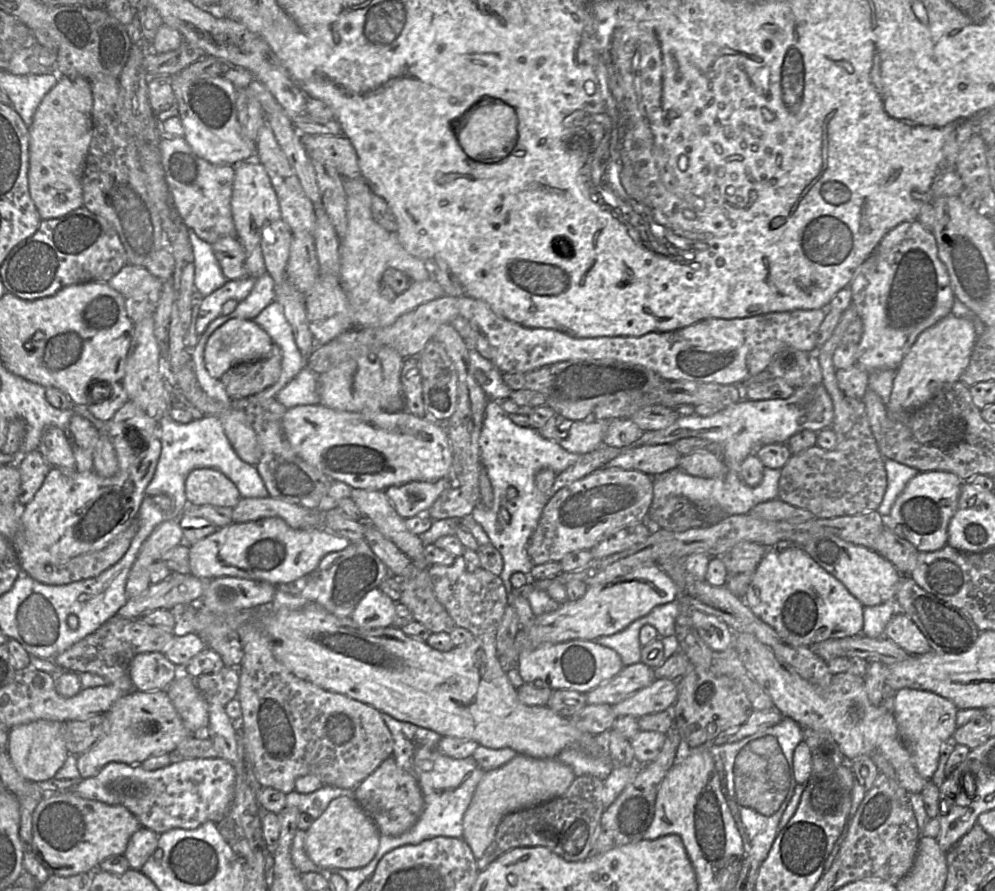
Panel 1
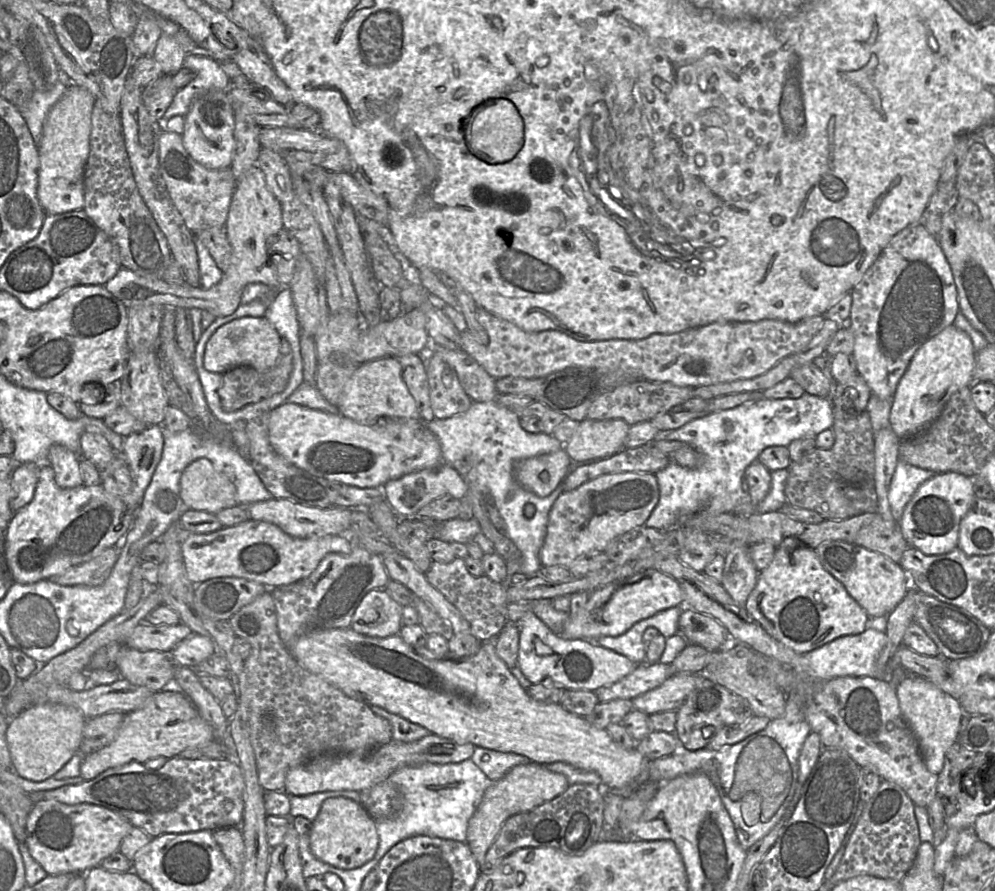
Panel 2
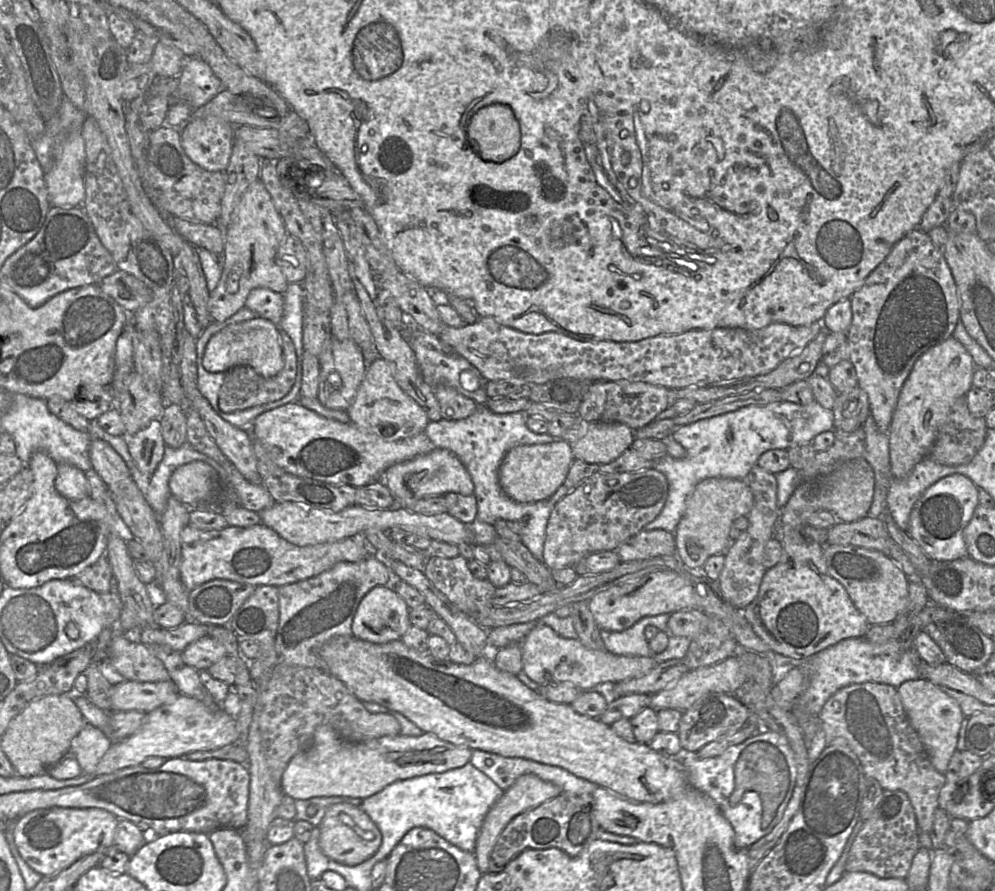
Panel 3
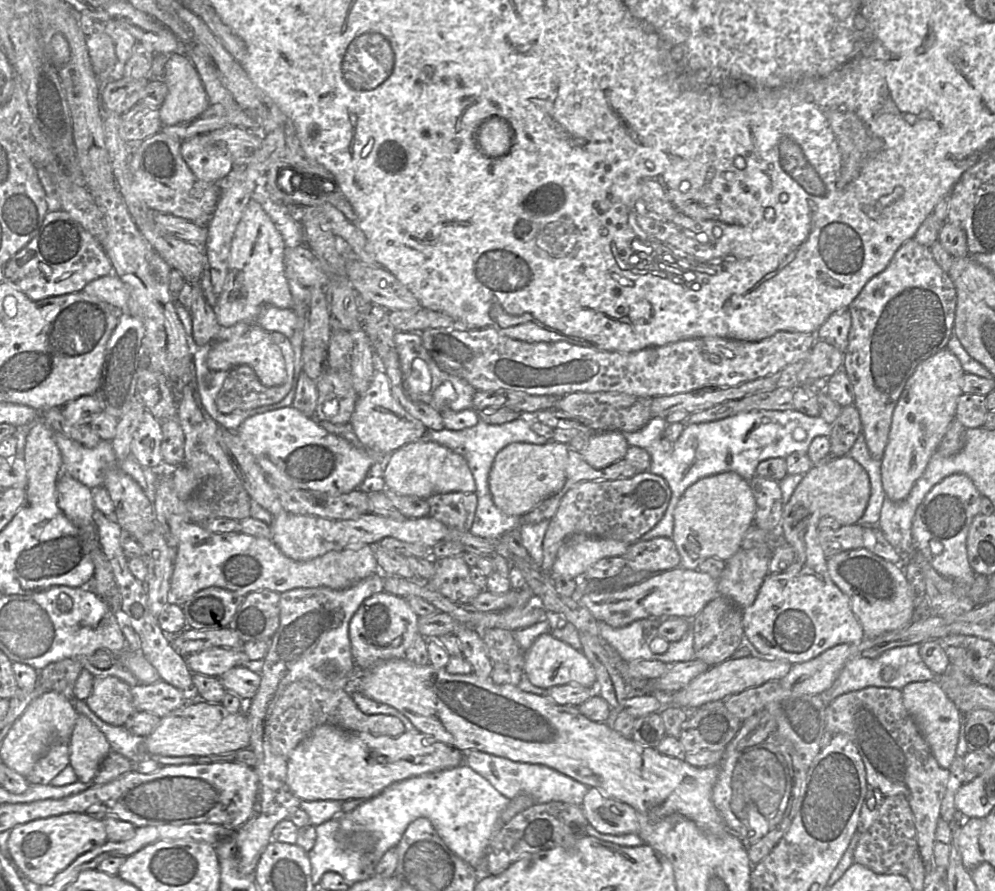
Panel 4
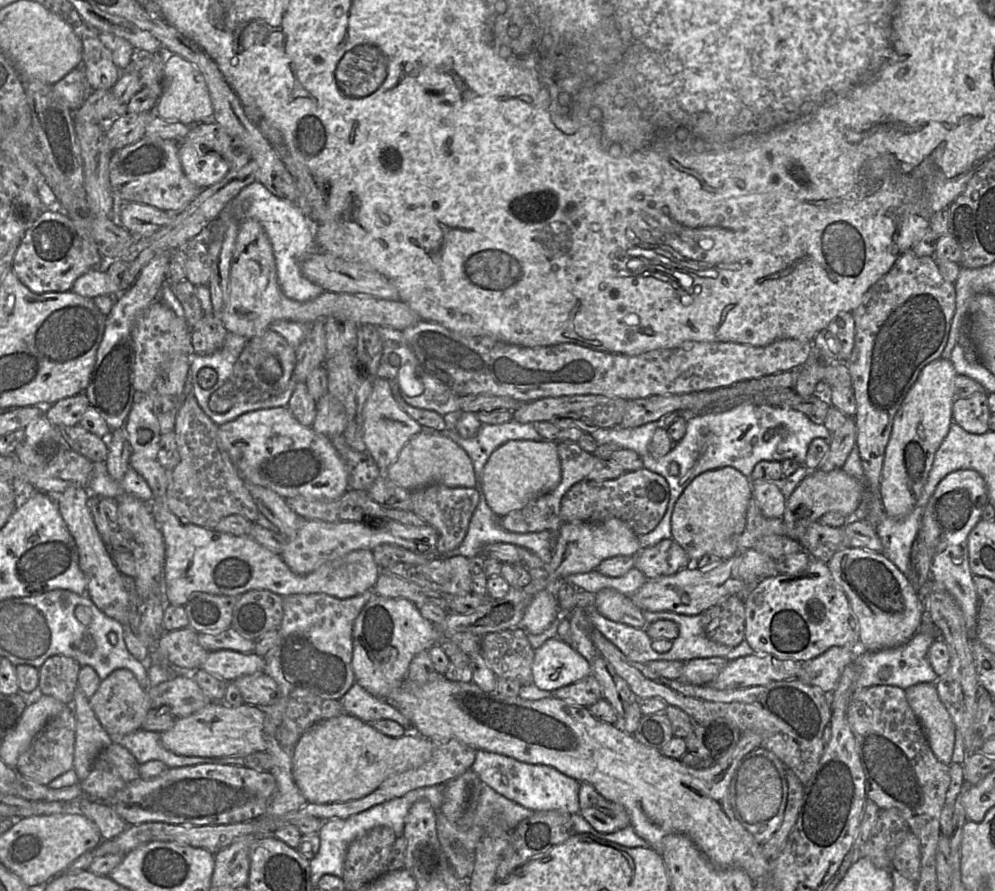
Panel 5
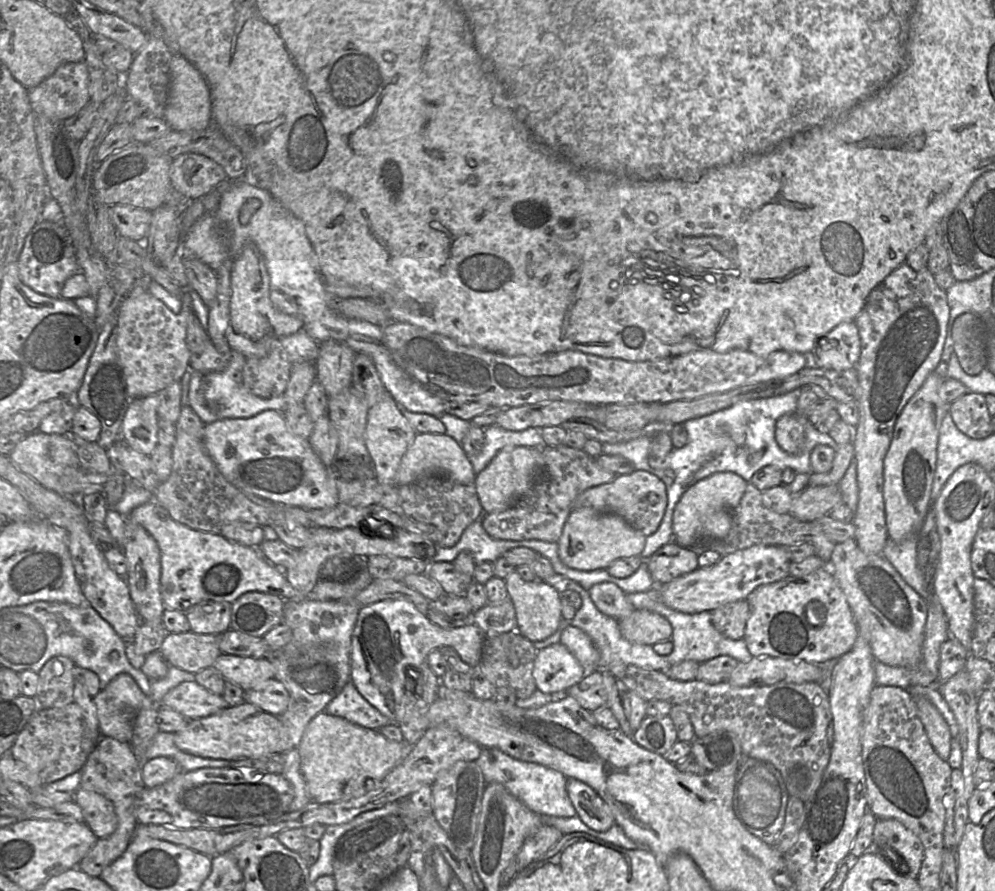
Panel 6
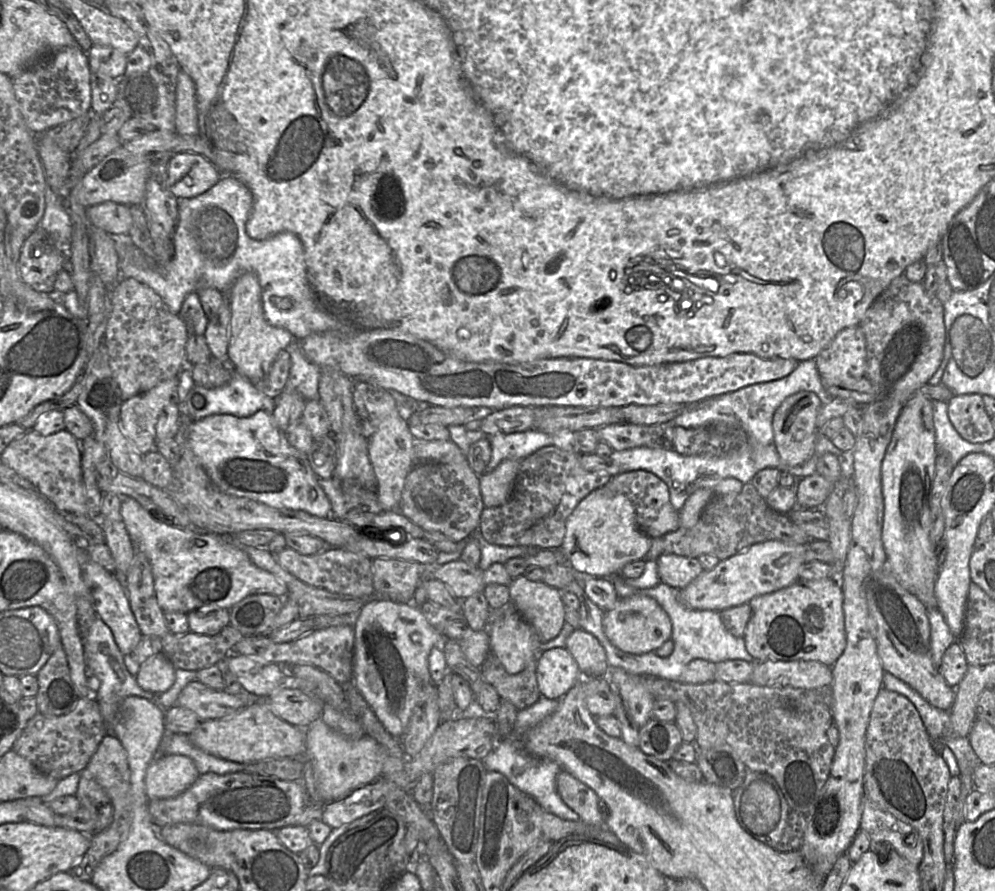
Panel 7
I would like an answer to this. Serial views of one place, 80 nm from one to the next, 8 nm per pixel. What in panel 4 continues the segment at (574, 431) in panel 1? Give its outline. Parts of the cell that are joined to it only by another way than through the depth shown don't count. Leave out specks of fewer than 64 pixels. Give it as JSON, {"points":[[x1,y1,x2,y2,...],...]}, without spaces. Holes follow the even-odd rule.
{"points":[[621,431,591,433,587,445,579,452,593,468,605,468,624,458,629,444]]}

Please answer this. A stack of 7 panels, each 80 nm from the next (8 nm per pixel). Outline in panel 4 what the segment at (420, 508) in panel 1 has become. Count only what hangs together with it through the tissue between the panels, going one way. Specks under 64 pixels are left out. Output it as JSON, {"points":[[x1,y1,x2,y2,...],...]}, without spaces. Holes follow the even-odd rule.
{"points":[[425,437,396,450,384,463,385,487,405,496,427,499,433,494,472,493,476,484,467,461,460,454]]}

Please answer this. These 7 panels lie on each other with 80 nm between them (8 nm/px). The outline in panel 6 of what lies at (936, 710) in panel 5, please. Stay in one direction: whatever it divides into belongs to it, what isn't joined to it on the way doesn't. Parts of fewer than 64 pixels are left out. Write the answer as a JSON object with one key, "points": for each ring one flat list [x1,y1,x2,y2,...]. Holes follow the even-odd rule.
{"points":[[925,697,914,698,918,716,939,757,946,761,951,751,952,736,949,726,935,705]]}

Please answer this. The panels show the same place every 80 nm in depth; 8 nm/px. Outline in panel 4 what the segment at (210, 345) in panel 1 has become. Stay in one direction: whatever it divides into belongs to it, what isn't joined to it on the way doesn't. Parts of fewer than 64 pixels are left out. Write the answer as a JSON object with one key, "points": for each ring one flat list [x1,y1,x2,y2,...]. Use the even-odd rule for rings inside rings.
{"points":[[254,323,240,337,217,342,208,353,207,365,211,370,231,370,241,364,250,365,261,383,267,387,280,385,286,377,285,361,281,349,270,337,270,332]]}

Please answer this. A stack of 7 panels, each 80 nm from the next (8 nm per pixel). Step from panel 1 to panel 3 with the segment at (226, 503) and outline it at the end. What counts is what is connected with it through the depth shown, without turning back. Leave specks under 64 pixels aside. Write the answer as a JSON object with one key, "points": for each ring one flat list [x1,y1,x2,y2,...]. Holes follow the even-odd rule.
{"points":[[200,460,176,468,169,479,169,488,171,495,192,509,215,506,223,492,217,470]]}

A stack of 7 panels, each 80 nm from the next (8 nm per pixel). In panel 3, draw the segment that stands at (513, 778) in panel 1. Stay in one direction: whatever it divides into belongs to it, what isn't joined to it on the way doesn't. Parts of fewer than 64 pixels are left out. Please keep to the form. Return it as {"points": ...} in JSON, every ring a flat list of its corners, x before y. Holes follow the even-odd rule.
{"points":[[525,774,520,776,511,787,503,792,502,796,496,801,485,816,476,839,474,855,481,874,488,873,489,856,499,835,506,825,517,815,534,809,542,803,559,796,560,794,561,790,559,787,540,779,534,774]]}

